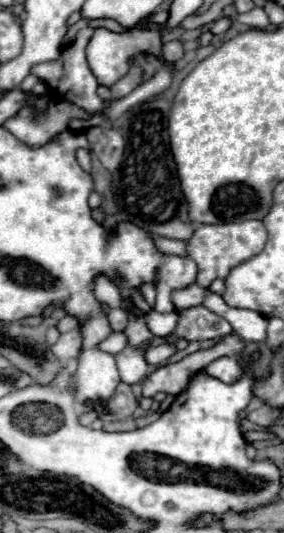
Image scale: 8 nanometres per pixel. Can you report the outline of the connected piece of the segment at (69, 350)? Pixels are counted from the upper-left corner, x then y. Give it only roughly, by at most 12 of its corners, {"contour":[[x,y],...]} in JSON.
{"contour":[[79,326],[61,334],[51,346],[63,362],[75,358],[81,350]]}

